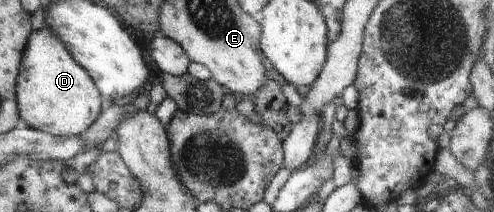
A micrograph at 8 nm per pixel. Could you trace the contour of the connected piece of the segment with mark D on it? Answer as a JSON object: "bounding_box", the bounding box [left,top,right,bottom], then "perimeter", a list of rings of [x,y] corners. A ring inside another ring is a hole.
{"bounding_box":[16,26,102,137],"perimeter":[[[46,26],[30,32],[16,89],[20,120],[32,129],[54,137],[80,136],[100,115],[102,97],[96,84],[89,73],[74,61],[63,41]]]}

